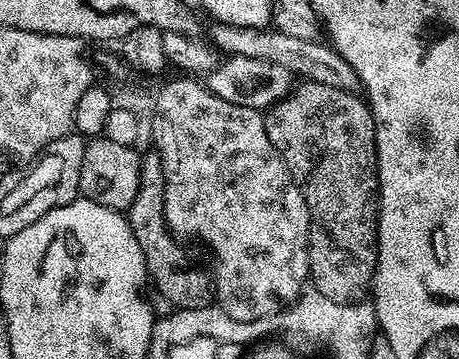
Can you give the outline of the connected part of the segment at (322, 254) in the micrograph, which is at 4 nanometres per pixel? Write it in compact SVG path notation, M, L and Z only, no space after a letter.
M301 80L263 114L267 136L285 161L294 184L303 192L309 209L309 278L312 289L327 296L327 300L335 300L335 304L362 301L374 285L373 273L377 267L379 191L375 127L368 101L357 96L354 91Z

